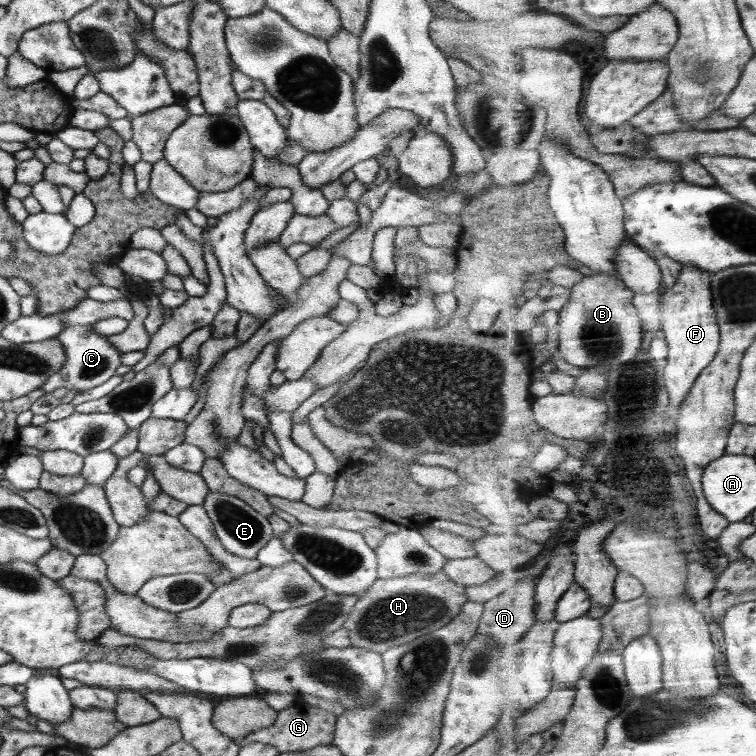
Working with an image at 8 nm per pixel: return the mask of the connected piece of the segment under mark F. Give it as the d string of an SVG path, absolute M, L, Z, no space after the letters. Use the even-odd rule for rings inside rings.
M682 264L678 282L663 293L662 310L664 310L664 332L669 340L669 358L668 365L663 372L665 384L670 394L670 407L672 411L679 410L689 398L690 391L693 390L700 375L713 363L721 351L721 325L719 324L714 293L713 293L713 275L712 271L701 269L696 265Z

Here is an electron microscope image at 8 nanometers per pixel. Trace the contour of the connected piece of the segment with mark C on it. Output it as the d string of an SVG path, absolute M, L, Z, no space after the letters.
M72 325L66 327L57 339L61 346L64 347L66 360L62 368L52 373L42 384L41 389L46 393L52 393L56 398L64 398L69 390L90 390L99 384L104 384L112 375L116 374L118 368L122 366L120 359L121 350L118 350L107 339L93 330L94 326L90 325Z

